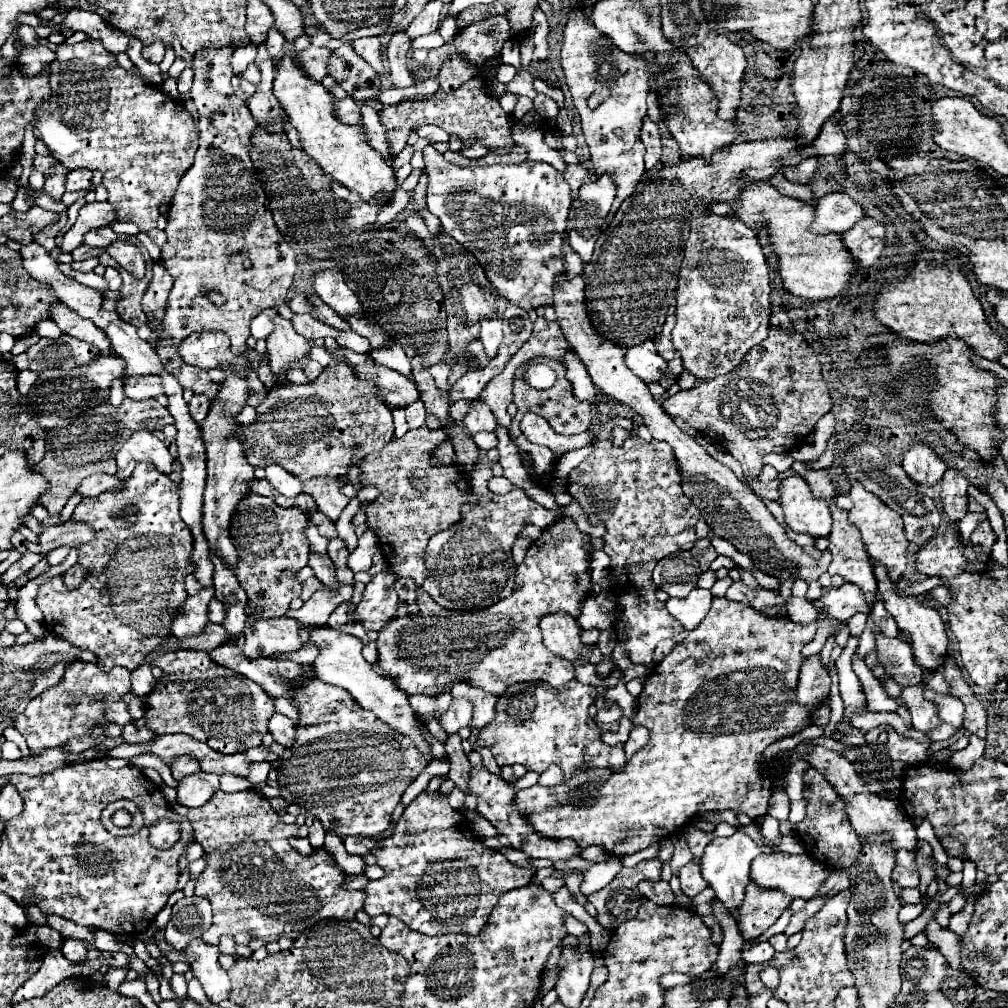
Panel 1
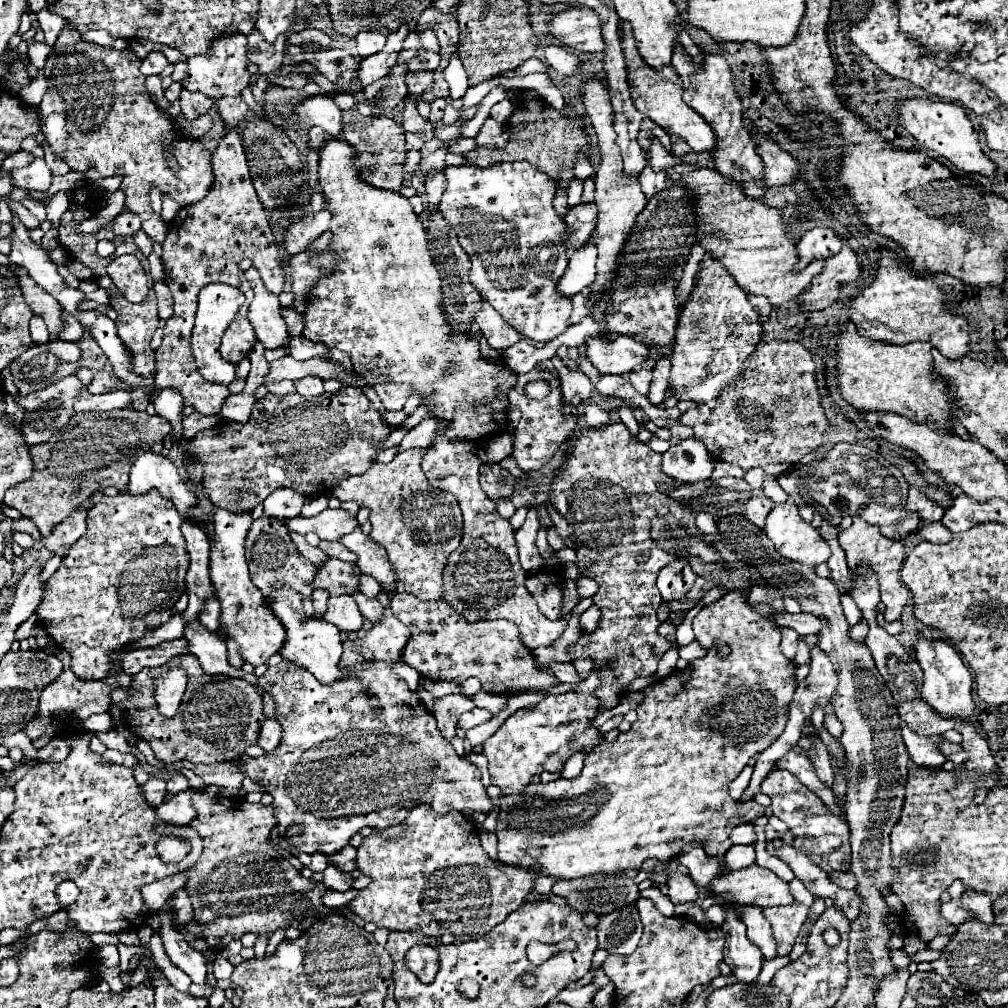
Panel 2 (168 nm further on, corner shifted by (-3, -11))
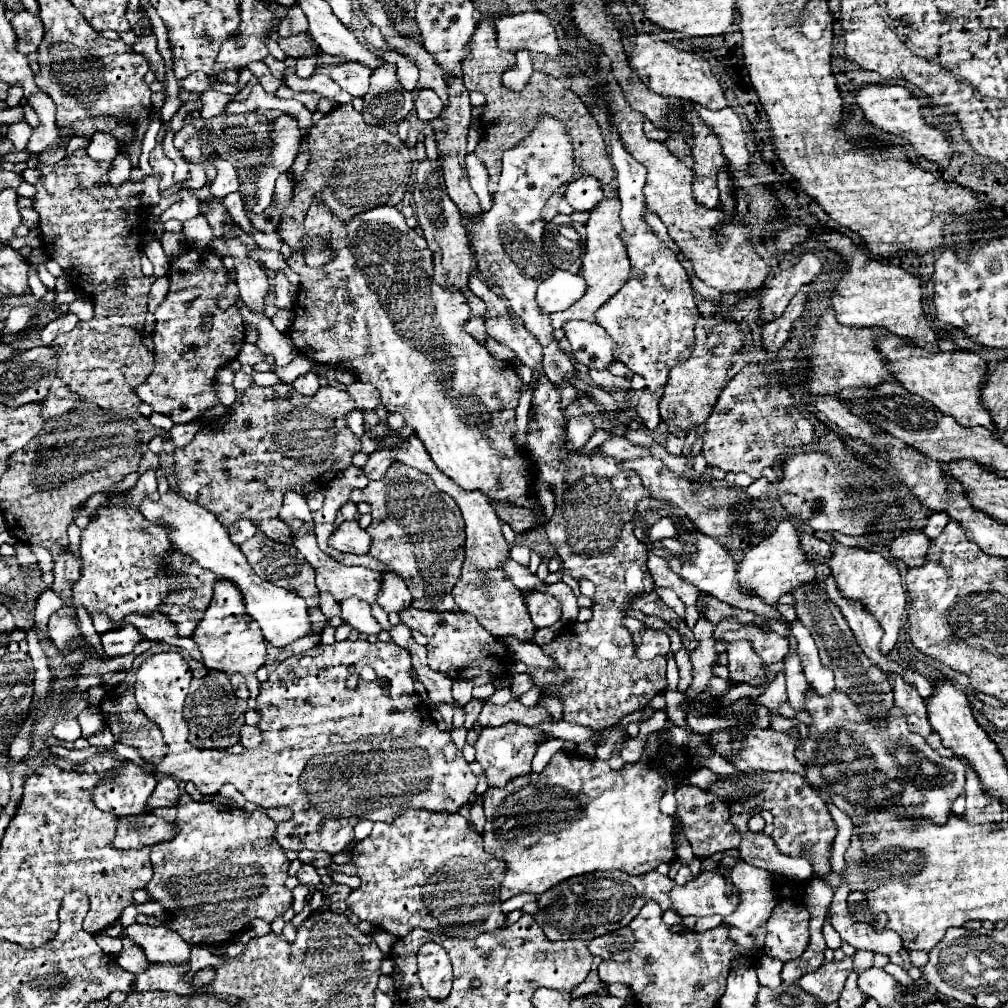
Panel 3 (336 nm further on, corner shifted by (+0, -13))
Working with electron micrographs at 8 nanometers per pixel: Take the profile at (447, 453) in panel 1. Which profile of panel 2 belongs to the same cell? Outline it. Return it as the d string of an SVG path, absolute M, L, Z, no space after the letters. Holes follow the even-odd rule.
M435 437L433 445L427 447L427 453L423 455L423 471L429 479L429 483L435 487L435 489L441 489L441 491L449 491L457 497L459 501L459 507L463 511L463 519L465 519L465 525L463 525L463 539L461 539L461 545L451 553L449 557L449 563L445 567L445 573L443 573L443 585L445 585L445 593L443 593L443 599L449 601L451 605L455 605L455 609L465 617L465 619L475 619L475 621L485 621L485 619L509 619L513 621L517 627L519 627L519 633L521 633L521 639L523 639L523 645L527 645L527 649L537 649L541 645L551 645L563 631L565 631L565 625L567 625L567 619L571 617L573 611L565 617L565 619L557 619L557 621L549 621L545 619L539 611L537 611L537 605L535 601L531 599L531 595L527 593L525 589L525 571L521 569L519 565L519 557L517 557L517 545L515 545L515 535L513 535L513 529L509 525L507 519L503 519L497 509L495 509L495 503L485 495L485 491L481 489L479 485L479 465L481 465L481 459L477 457L475 453L475 447L471 441L449 441L447 437Z

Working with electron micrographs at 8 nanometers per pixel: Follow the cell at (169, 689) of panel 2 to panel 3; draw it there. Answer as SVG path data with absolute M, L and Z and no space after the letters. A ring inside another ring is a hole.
M394 641L320 643L310 651L292 655L260 683L256 709L260 711L258 727L264 731L262 745L234 755L188 745L182 707L192 671L180 653L150 655L136 673L136 701L148 719L160 725L168 755L152 771L126 763L120 767L120 779L102 781L92 792L92 799L96 807L112 815L142 815L150 813L148 799L157 784L154 773L192 781L202 795L218 793L224 783L232 783L246 801L264 809L292 809L292 819L278 823L274 833L282 849L310 849L330 855L340 853L354 839L354 825L360 819L392 823L400 811L410 807L458 813L474 793L476 779L462 751L437 727L432 709L414 693L410 669L408 649ZM362 667L372 667L376 681L364 681L360 677ZM352 675L358 675L354 691L346 687L346 679ZM368 735L380 735L396 747L396 755L388 755L380 771L356 771L356 747Z

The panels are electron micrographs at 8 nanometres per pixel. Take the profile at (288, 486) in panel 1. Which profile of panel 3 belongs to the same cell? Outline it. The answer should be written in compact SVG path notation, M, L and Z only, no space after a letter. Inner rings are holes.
M288 491L284 495L284 501L282 501L282 509L280 509L278 519L282 519L282 521L302 519L302 521L308 523L308 519L312 519L312 511L306 505L306 497L304 495L298 495L294 491Z

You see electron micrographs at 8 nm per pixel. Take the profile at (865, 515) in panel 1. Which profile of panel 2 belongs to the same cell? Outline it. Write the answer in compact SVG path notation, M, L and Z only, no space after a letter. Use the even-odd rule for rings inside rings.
M853 517L853 525L839 533L839 545L847 555L847 565L849 565L853 577L857 577L857 567L859 565L869 565L873 569L873 573L877 575L877 581L879 581L881 601L885 605L885 620L889 623L897 621L901 617L901 613L903 613L903 607L909 601L909 589L903 585L901 575L899 575L901 565L905 561L903 545L897 543L897 541L889 541L887 537L883 537L879 533L877 527L867 525L861 517Z

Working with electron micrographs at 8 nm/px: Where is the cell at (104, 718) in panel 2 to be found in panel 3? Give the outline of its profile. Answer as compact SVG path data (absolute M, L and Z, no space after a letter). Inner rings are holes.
M74 717L62 719L62 721L54 727L52 733L54 733L56 739L62 739L62 741L66 741L66 743L76 741L76 739L80 737L80 725L78 725L78 719L74 719Z

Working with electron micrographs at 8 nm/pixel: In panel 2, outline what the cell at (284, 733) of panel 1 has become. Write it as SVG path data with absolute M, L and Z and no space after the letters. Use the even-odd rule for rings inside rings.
M265 719L263 725L259 725L259 741L257 745L265 751L273 751L281 741L281 725L273 719Z

